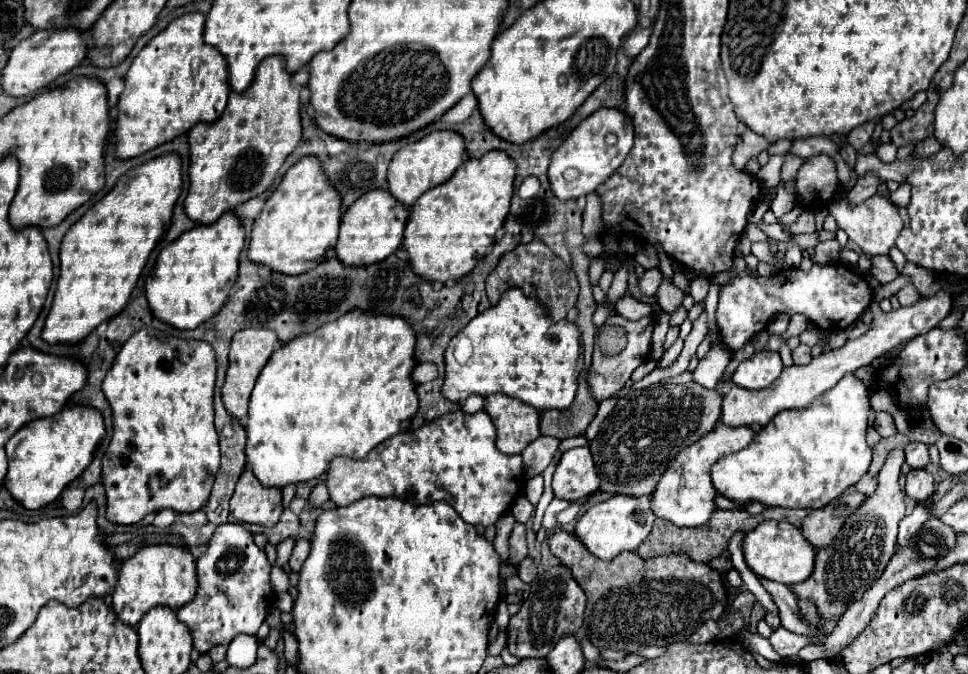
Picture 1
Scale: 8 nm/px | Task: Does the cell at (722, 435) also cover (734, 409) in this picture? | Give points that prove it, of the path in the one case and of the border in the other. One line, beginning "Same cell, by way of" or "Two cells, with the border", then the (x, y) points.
Two cells, with the border (718, 423), (722, 423), (722, 425), (732, 427), (752, 426), (756, 431)

